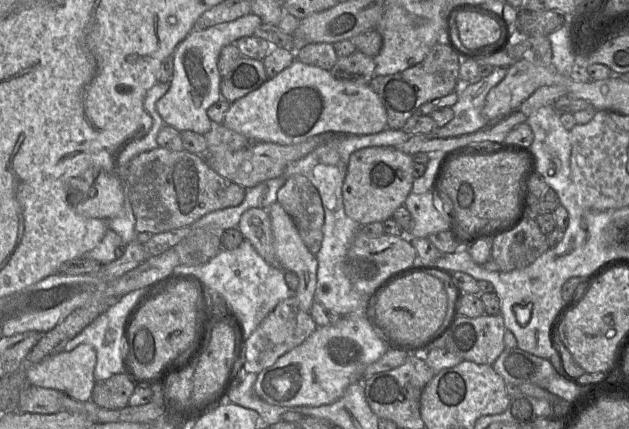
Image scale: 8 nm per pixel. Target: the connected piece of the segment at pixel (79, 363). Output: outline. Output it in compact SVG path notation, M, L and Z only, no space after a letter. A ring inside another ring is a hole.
M80 344L71 351L61 351L27 369L28 385L55 389L75 400L89 401L96 383L96 357L96 350L90 344Z

